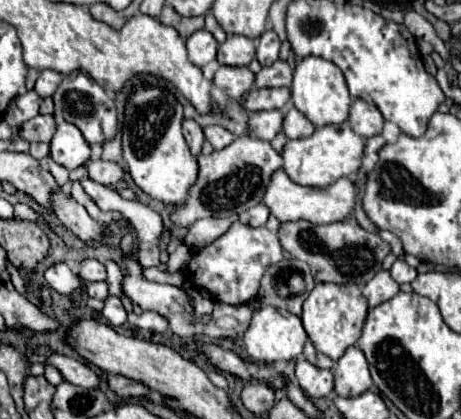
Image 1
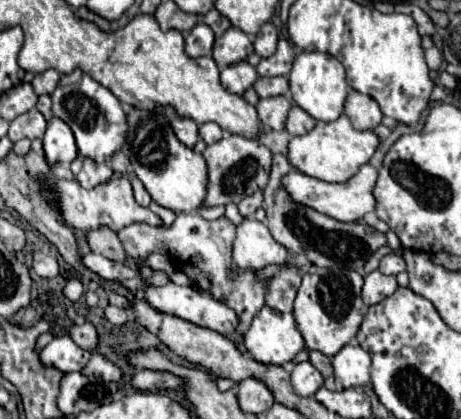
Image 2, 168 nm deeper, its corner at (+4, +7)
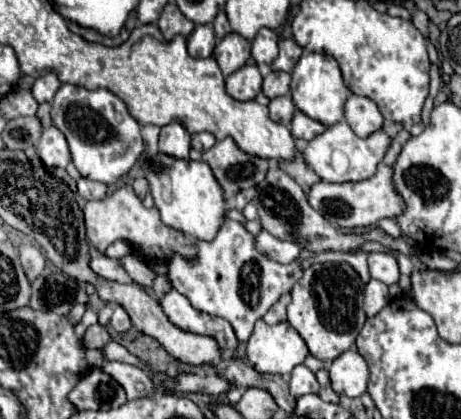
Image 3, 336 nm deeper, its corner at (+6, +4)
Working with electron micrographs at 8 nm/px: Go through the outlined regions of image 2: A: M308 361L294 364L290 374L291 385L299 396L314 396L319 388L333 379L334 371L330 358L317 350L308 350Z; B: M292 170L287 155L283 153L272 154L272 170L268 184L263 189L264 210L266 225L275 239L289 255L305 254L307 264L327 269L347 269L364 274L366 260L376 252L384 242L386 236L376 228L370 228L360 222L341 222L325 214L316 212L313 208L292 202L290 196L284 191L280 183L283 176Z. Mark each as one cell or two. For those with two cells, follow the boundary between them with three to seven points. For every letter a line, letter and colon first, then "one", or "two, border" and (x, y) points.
A: two, border (308, 360), (317, 370), (327, 380)
B: one

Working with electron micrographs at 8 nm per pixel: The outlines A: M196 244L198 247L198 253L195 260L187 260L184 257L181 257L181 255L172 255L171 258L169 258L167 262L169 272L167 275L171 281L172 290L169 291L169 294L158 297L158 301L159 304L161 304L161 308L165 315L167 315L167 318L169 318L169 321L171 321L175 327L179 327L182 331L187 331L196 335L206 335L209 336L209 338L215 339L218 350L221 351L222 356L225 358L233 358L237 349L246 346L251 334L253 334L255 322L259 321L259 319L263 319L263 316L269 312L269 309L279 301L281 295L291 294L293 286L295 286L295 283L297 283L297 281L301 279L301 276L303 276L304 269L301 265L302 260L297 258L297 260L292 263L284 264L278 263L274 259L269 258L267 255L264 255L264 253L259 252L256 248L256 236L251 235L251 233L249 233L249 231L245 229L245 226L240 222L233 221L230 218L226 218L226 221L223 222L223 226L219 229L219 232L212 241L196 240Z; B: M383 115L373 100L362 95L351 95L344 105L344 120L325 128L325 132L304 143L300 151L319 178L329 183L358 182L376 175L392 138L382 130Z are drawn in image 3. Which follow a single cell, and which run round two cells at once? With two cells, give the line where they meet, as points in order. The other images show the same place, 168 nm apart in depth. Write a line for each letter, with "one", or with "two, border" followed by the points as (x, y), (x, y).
A: two, border (172, 288), (180, 292), (196, 308), (211, 315), (222, 316), (232, 327), (241, 346)
B: two, border (343, 120), (361, 137), (366, 137), (372, 132), (381, 130)

